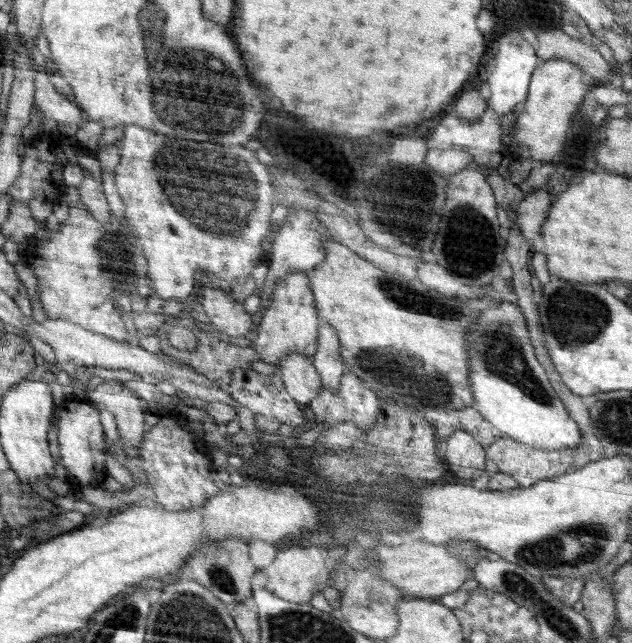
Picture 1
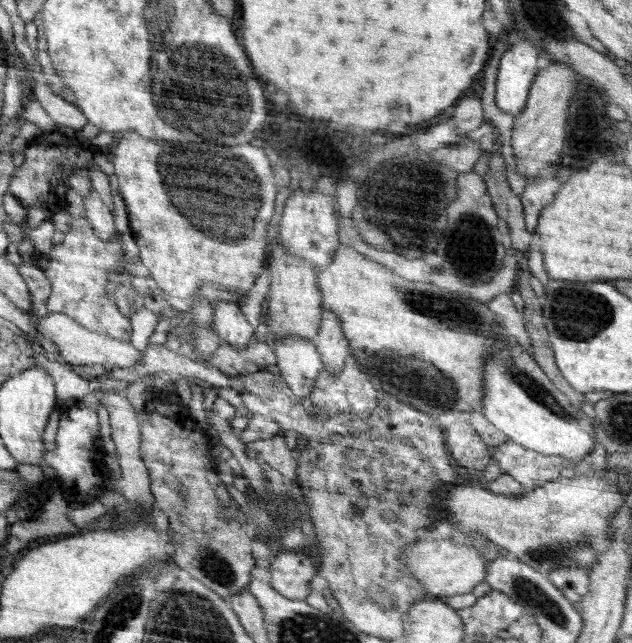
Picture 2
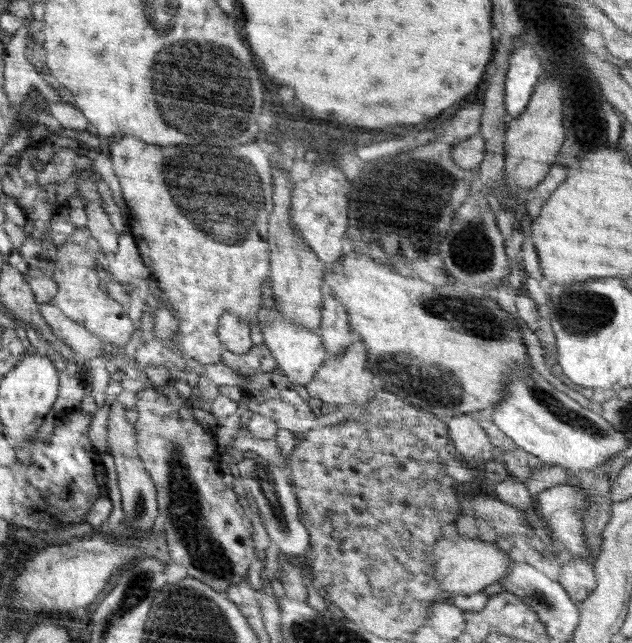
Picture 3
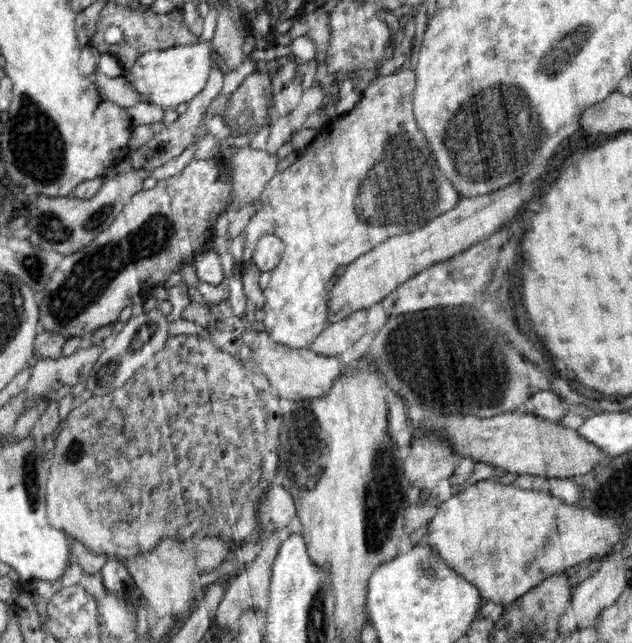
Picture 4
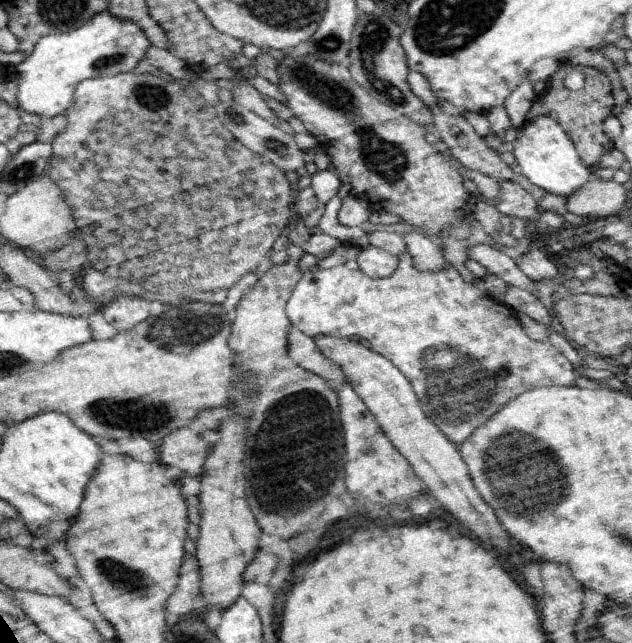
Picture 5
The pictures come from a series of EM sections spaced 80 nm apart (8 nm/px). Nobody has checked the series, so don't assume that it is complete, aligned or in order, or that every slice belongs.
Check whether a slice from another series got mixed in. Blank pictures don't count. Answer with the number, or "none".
none

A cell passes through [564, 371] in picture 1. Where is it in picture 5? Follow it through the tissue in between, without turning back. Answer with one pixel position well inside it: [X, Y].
[42, 463]

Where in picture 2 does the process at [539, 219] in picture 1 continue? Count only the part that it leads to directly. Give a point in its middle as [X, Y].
[535, 198]

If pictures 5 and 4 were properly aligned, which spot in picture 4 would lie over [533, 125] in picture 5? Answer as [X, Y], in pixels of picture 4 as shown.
[149, 81]

